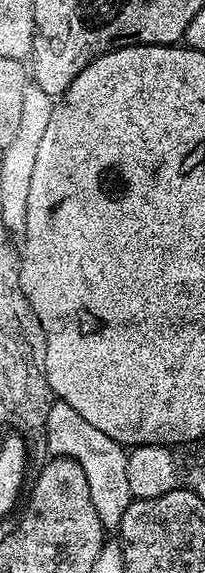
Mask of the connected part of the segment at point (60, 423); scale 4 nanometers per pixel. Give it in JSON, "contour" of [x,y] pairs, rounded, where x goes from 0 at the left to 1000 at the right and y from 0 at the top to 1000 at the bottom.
{"contour":[[[283,700],[254,702],[229,723],[234,745],[220,771],[254,796],[366,801],[395,818],[415,818],[415,836],[434,839],[434,860],[454,867],[454,881],[473,888],[473,902],[493,902],[507,921],[576,921],[590,902],[610,902],[610,888],[639,880],[629,832],[610,820],[620,787],[605,775],[551,770],[551,763],[512,763],[493,749],[434,742],[376,714],[337,714],[337,707]]]}

